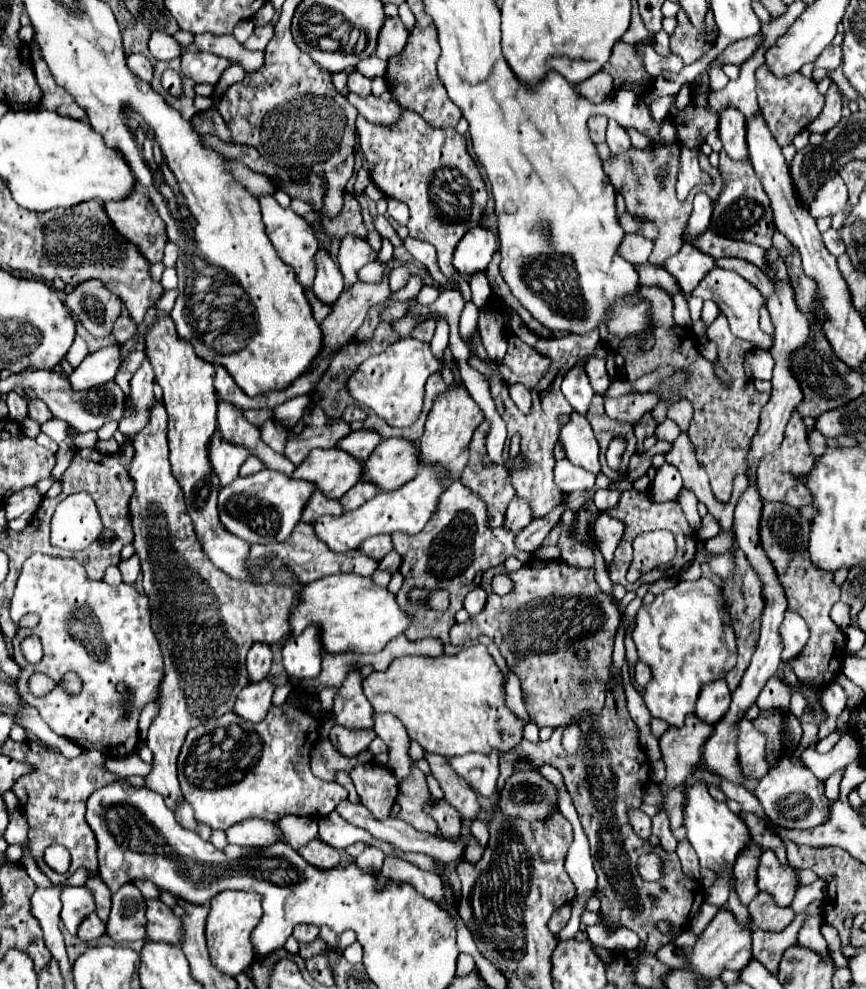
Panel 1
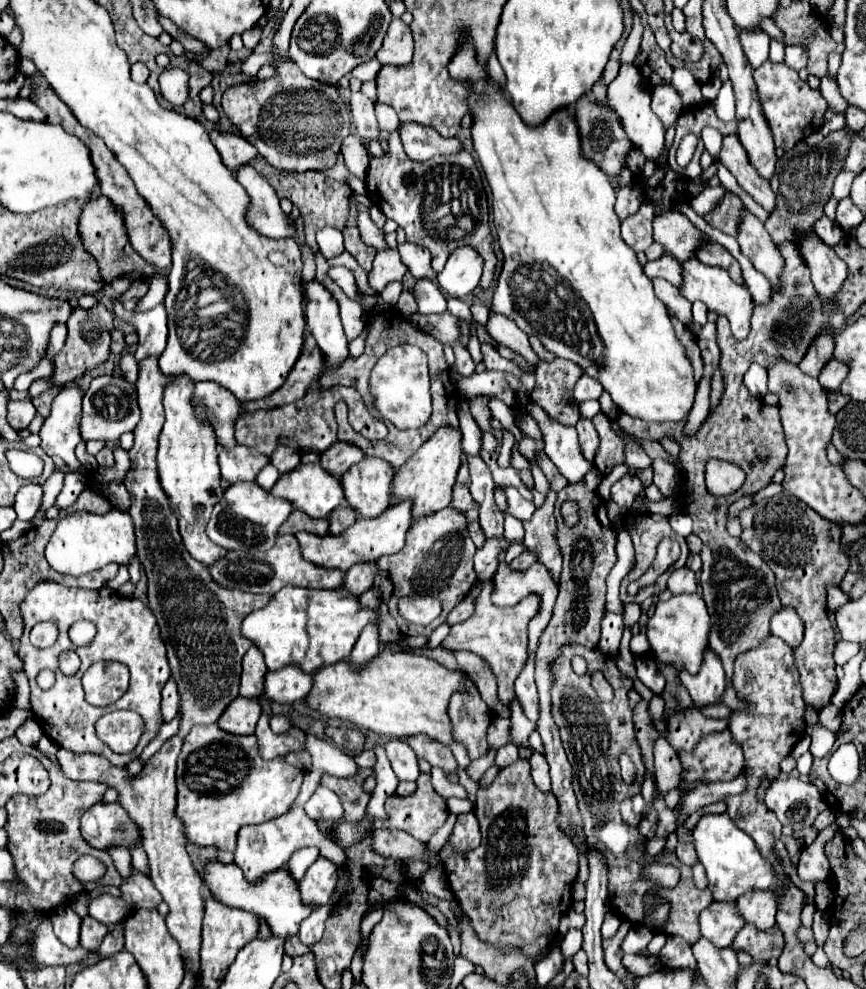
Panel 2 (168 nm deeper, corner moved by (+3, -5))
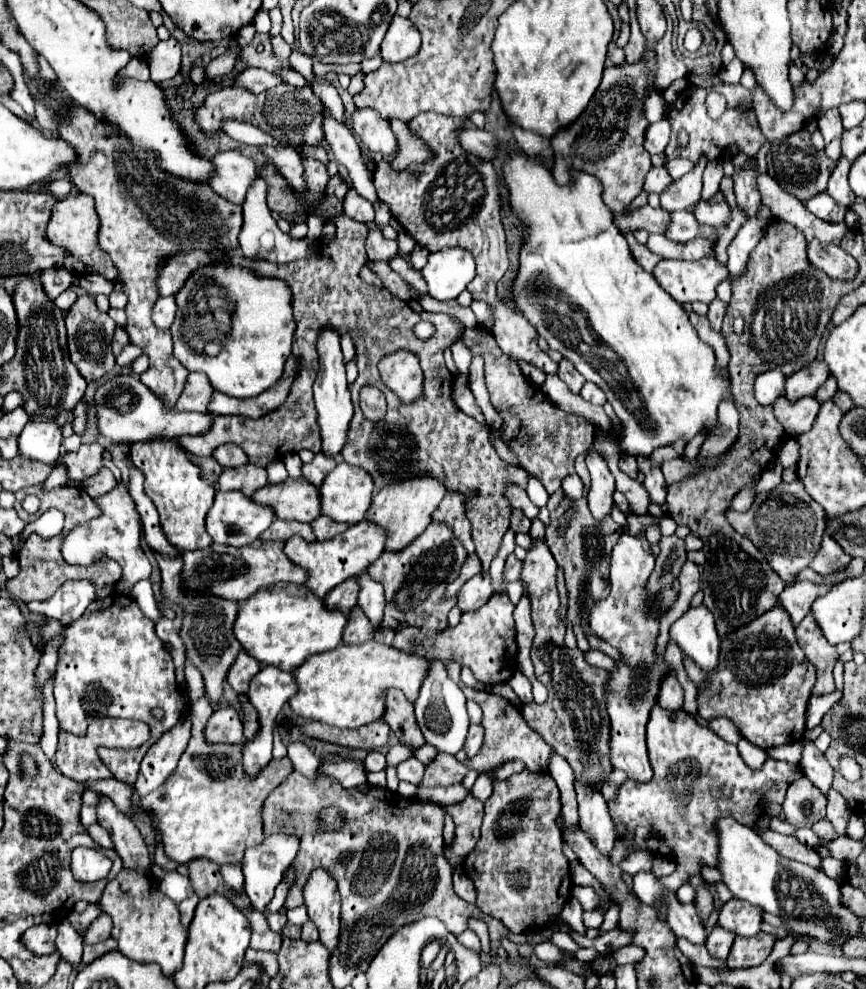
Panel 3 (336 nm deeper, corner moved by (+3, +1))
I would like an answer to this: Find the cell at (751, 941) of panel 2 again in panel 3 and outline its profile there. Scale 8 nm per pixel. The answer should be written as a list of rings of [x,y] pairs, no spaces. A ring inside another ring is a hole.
[[[758,932],[756,936],[750,938],[742,938],[736,936],[730,956],[726,960],[726,966],[730,970],[738,970],[738,968],[752,968],[752,966],[760,966],[772,952],[774,946],[774,936]]]

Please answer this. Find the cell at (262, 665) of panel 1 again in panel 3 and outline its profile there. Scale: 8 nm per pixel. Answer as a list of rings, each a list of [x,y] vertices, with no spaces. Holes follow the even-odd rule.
[[[240,652],[234,666],[230,666],[226,680],[238,694],[246,694],[250,680],[258,674],[258,670],[260,670],[260,664],[254,658],[250,658],[246,652]]]

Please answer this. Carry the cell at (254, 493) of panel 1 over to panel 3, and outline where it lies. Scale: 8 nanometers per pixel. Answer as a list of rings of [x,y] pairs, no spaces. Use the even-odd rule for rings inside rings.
[[[218,492],[214,496],[214,504],[206,514],[206,528],[216,544],[228,544],[228,546],[246,546],[248,542],[258,540],[258,536],[272,524],[274,512],[266,506],[260,506],[246,498],[240,492]]]

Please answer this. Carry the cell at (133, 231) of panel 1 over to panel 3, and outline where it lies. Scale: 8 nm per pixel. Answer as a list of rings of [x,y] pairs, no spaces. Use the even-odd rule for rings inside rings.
[[[78,194],[78,196],[68,196],[54,204],[46,234],[54,246],[60,246],[66,252],[64,268],[70,274],[74,274],[74,276],[76,274],[100,274],[100,276],[112,280],[118,276],[118,270],[110,262],[110,256],[98,248],[98,224],[100,222],[98,222],[98,216],[94,210],[94,198],[90,198],[86,194]]]

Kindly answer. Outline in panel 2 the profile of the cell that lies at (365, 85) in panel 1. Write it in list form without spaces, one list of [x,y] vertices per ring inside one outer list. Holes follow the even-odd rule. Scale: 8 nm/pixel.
[[[352,92],[350,96],[350,110],[352,110],[352,128],[364,140],[378,140],[378,122],[374,116],[374,102],[366,98],[364,92]]]

